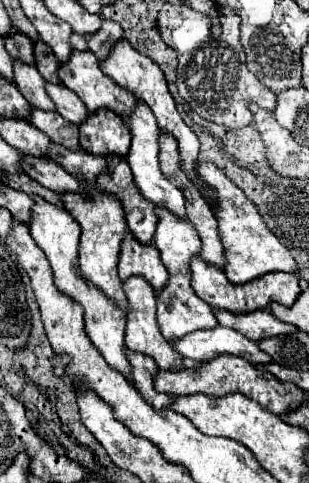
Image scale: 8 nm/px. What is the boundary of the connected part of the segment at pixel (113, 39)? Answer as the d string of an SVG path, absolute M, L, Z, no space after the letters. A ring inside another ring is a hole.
M102 20L102 28L96 34L88 34L88 36L72 34L70 46L74 50L90 50L102 62L106 56L110 56L112 46L116 46L116 42L120 40L124 40L122 28L110 20Z

